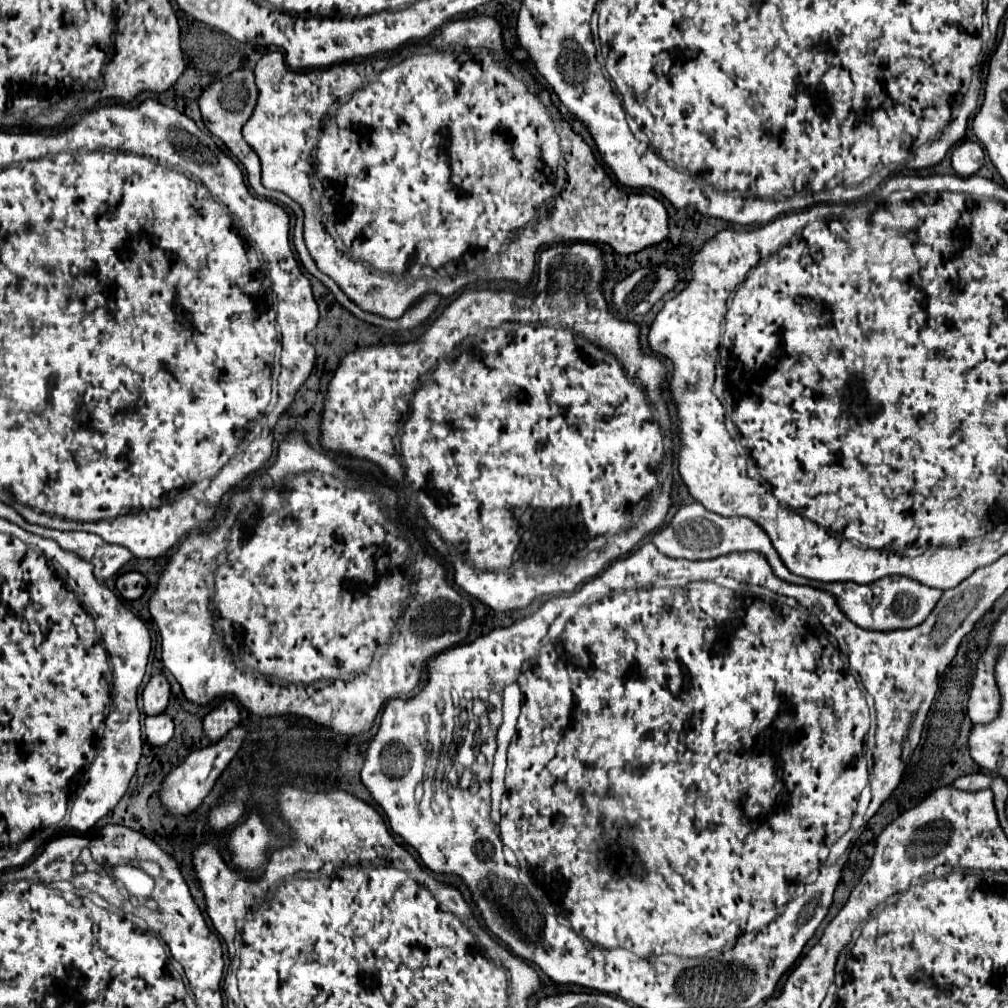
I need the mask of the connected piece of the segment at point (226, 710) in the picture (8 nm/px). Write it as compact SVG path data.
M227 700L205 716L203 736L209 742L219 742L235 726L239 726L239 710L237 710L237 704L233 700Z

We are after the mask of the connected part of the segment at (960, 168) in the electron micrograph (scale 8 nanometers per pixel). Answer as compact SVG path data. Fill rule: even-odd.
M969 140L959 144L951 154L953 168L959 176L973 176L983 166L983 160L985 160L983 148L977 142L969 142Z

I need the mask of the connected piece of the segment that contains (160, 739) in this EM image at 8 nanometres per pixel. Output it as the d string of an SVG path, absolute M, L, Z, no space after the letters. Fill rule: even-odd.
M167 714L145 718L145 736L151 746L165 746L173 736L173 720Z

